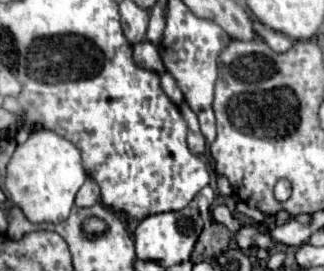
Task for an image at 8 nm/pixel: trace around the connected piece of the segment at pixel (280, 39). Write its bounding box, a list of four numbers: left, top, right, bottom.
[253,20,293,52]

